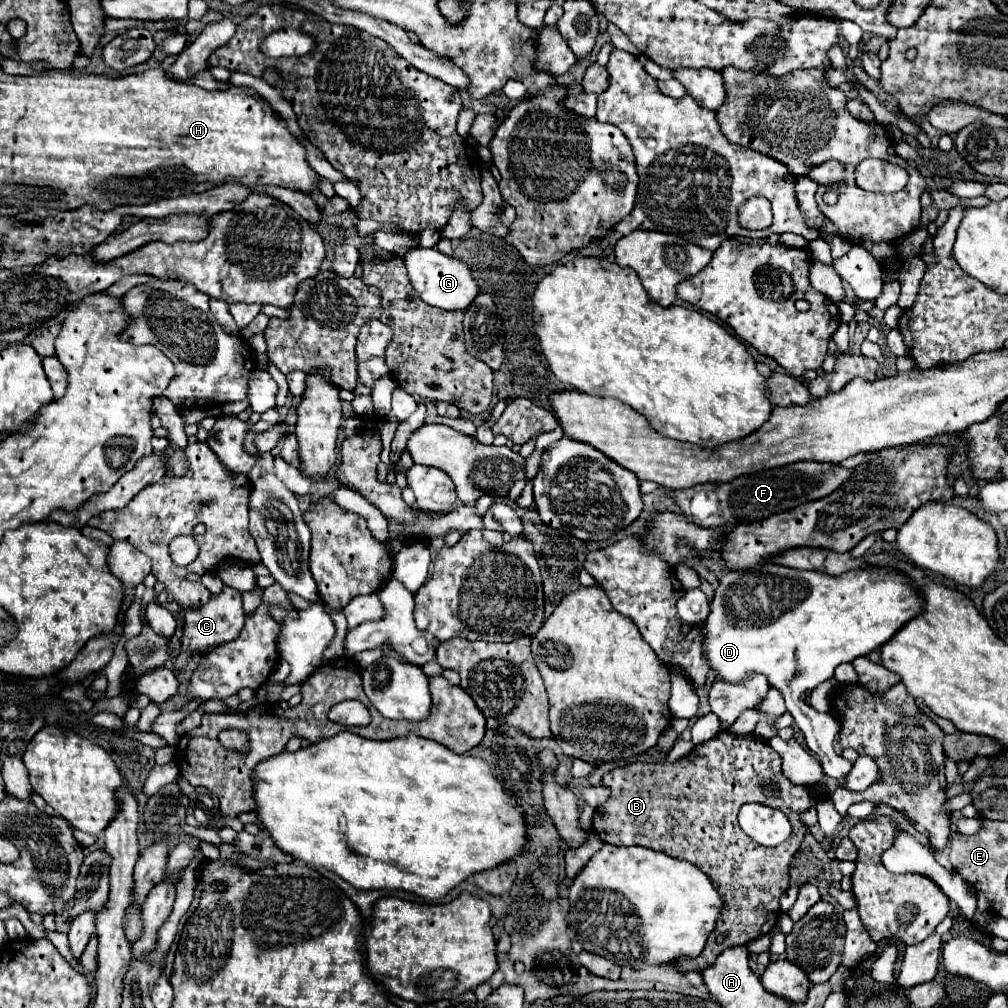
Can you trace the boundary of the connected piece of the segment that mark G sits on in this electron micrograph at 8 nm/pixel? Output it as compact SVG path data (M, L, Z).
M412 249L410 253L406 253L404 257L410 281L414 285L414 289L420 293L420 297L434 307L440 307L444 311L466 311L468 305L472 305L472 301L476 299L476 295L480 293L472 271L454 257L442 255L438 249Z

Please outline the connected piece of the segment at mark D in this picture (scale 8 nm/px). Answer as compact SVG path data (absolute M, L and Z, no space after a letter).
M766 563L758 569L728 571L720 579L716 597L710 603L710 615L704 621L704 657L708 659L708 665L726 681L744 681L758 673L766 675L770 685L782 693L788 713L794 717L806 739L806 747L816 753L824 773L842 785L852 769L852 763L842 755L836 755L832 747L832 741L840 731L840 723L834 723L832 715L818 713L808 707L804 701L800 701L800 695L832 679L834 669L840 663L852 663L856 657L864 657L888 643L908 621L918 617L922 611L924 597L918 587L900 569L892 567L868 565L864 569L842 573L840 577L788 569L776 563Z

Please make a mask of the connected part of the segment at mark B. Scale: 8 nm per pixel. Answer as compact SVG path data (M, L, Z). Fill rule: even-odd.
M720 731L710 741L696 745L686 757L682 757L674 763L668 763L668 761L632 763L626 767L618 767L602 777L602 783L606 787L610 787L612 795L604 805L600 805L596 809L594 831L604 843L626 845L626 847L640 845L640 847L664 851L666 855L672 855L678 859L686 859L686 861L694 863L700 871L704 871L710 877L712 885L724 897L726 905L718 919L716 931L708 939L706 949L702 951L702 957L700 957L700 959L708 959L708 965L712 965L724 949L722 945L716 943L718 931L726 935L724 943L734 943L734 945L736 943L746 945L748 941L772 931L772 927L776 925L776 921L780 917L780 897L790 887L788 863L792 861L794 853L798 851L798 847L808 831L808 827L800 821L800 813L812 809L820 799L824 799L808 785L792 785L790 779L784 777L780 767L782 767L782 757L768 745L766 739L762 739L758 735L734 735L730 731ZM766 779L774 779L778 783L778 787L780 787L778 799L768 799L762 793L760 783ZM744 803L760 803L760 805L776 807L782 813L786 813L786 817L792 823L792 835L788 837L788 841L784 841L782 845L776 845L776 847L764 847L764 845L758 845L756 841L752 841L738 825L738 811Z

